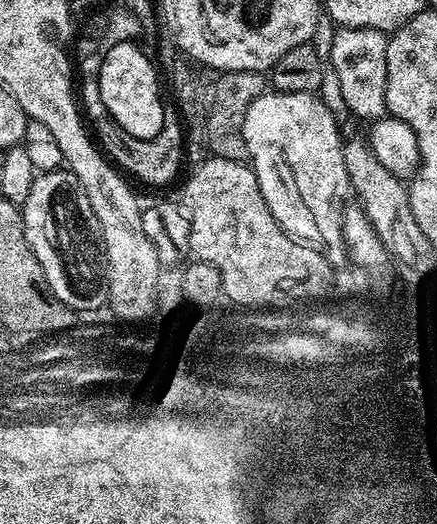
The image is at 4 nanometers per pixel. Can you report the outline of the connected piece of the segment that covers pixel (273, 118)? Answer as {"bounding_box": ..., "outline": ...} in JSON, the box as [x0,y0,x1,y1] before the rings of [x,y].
{"bounding_box":[244,90,347,249],"outline":[[[271,90],[252,105],[248,105],[248,113],[244,117],[244,141],[250,154],[248,163],[253,167],[258,178],[258,188],[276,221],[295,239],[311,244],[320,249],[320,237],[324,229],[334,229],[326,225],[328,205],[336,205],[341,183],[347,182],[346,166],[342,144],[344,135],[338,132],[338,123],[324,100],[318,99],[314,93],[288,93]]]}

